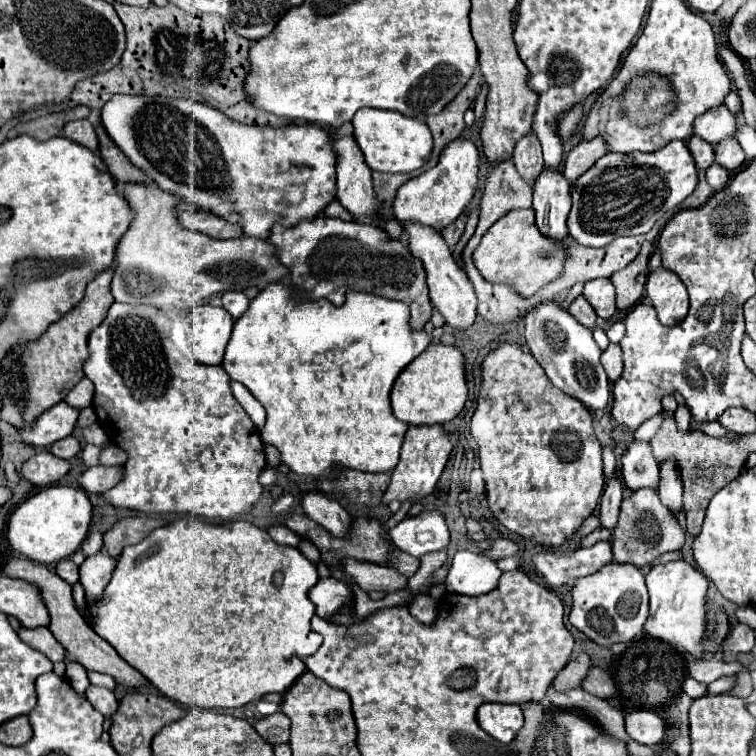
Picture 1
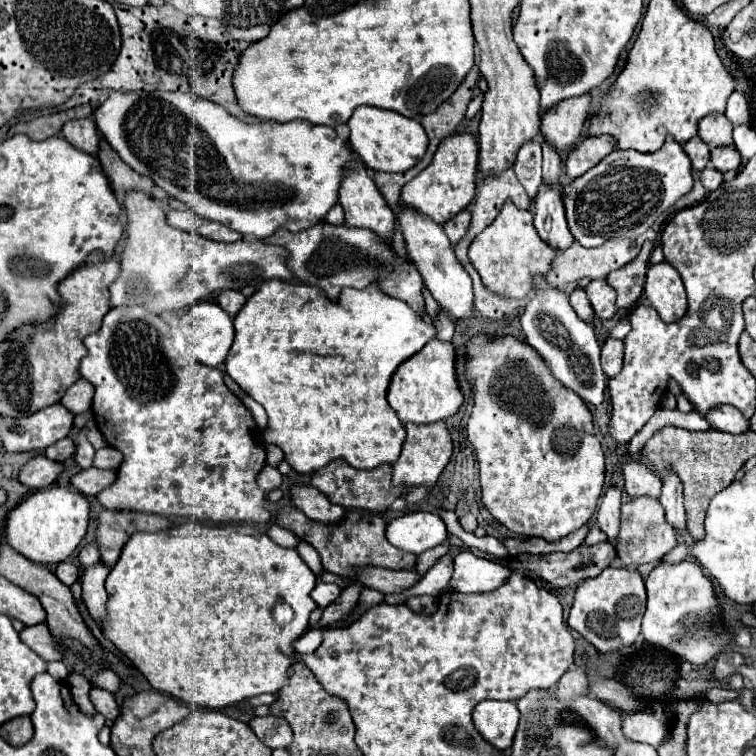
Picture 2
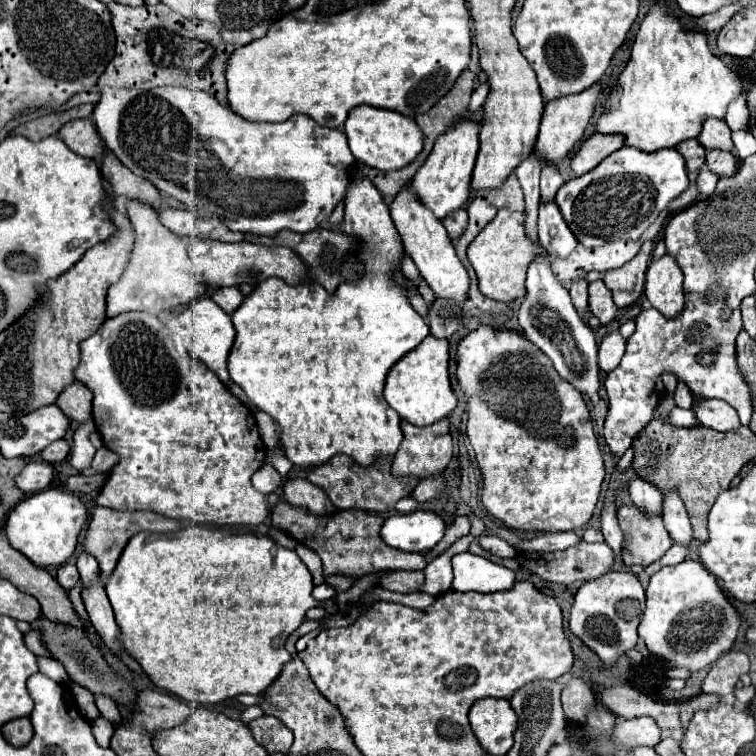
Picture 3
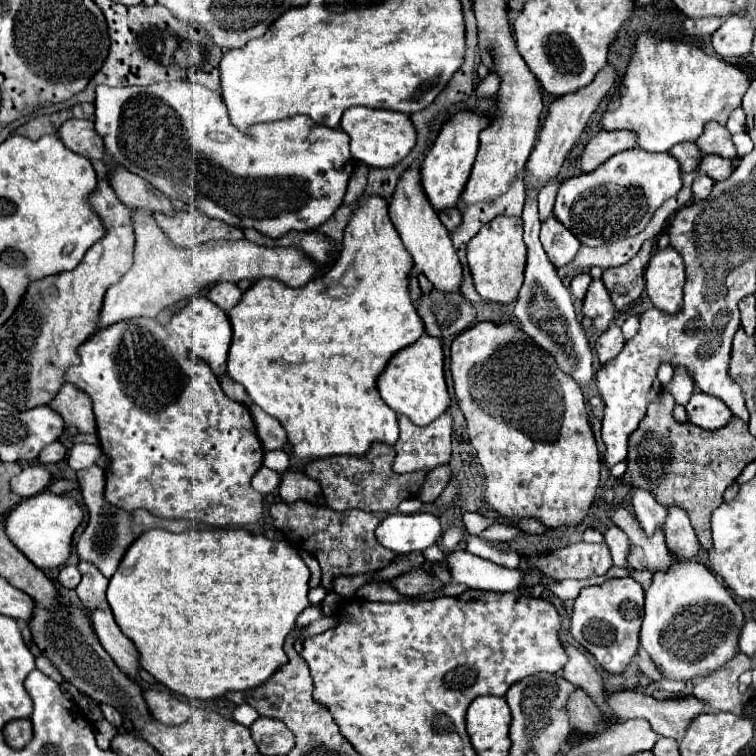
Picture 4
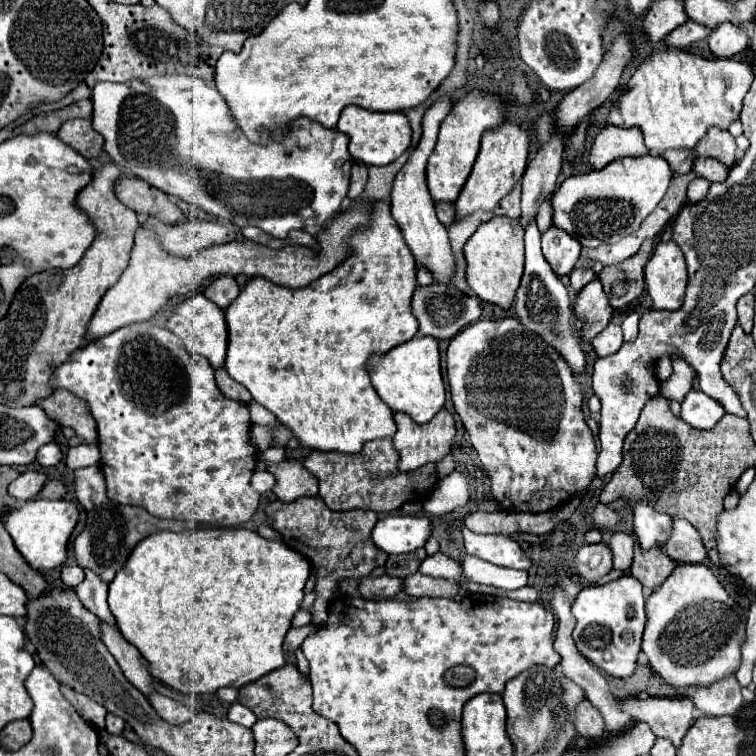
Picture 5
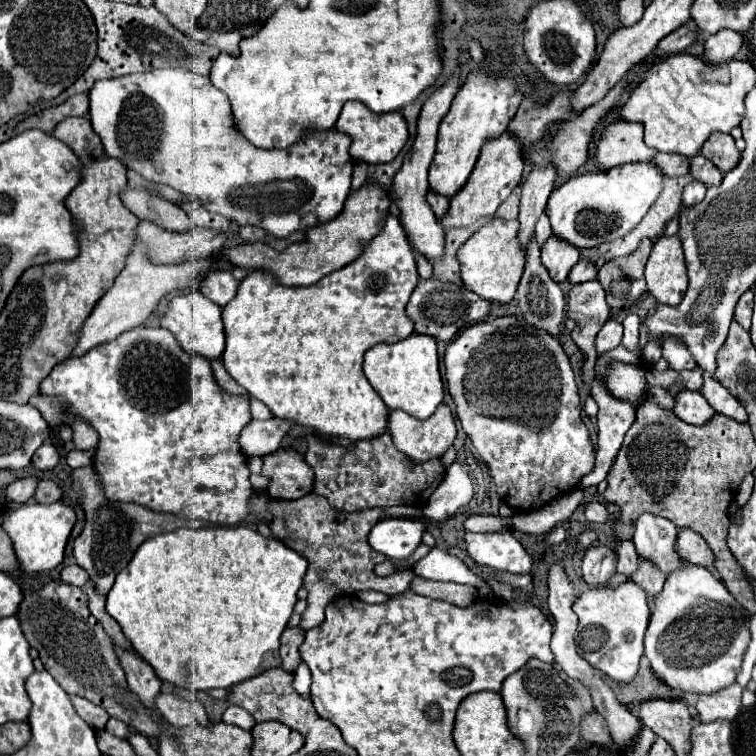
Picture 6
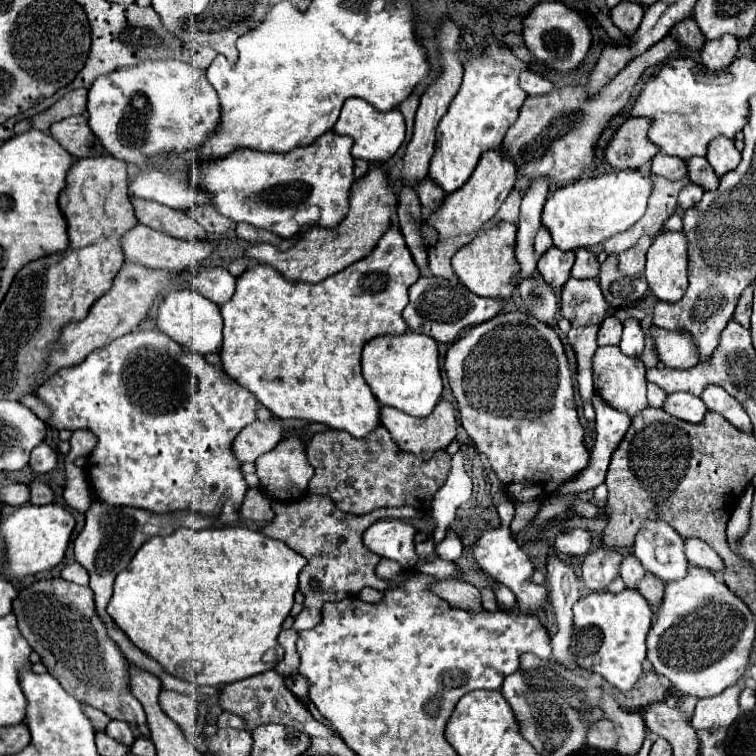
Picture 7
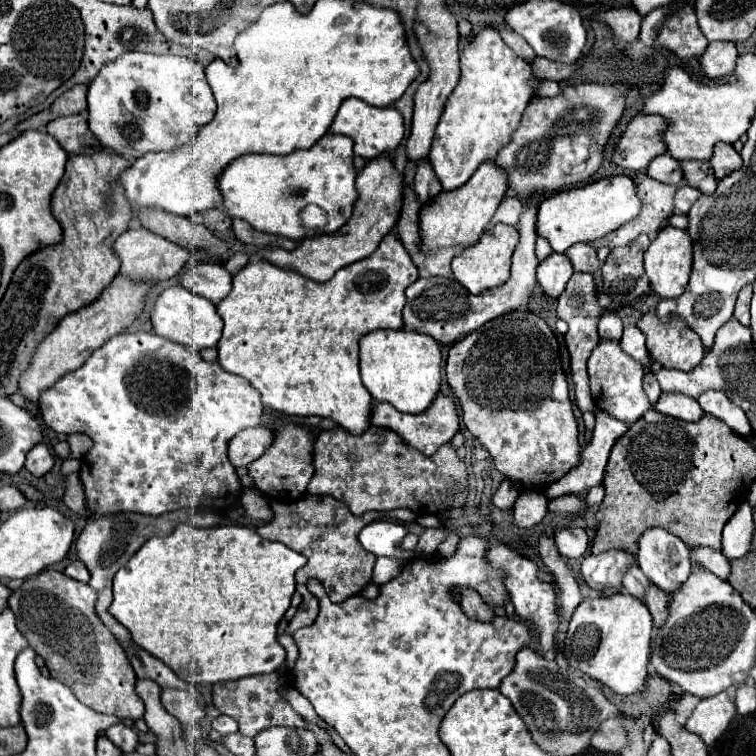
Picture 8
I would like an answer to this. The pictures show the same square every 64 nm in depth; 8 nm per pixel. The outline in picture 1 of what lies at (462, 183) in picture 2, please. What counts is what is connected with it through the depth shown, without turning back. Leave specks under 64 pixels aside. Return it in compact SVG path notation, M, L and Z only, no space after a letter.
M456 138L456 140L448 142L434 168L408 180L398 190L398 196L392 206L394 218L400 222L408 222L408 220L420 222L420 224L432 226L436 230L442 230L444 226L452 224L468 208L468 204L476 192L478 164L480 164L480 154L470 140Z

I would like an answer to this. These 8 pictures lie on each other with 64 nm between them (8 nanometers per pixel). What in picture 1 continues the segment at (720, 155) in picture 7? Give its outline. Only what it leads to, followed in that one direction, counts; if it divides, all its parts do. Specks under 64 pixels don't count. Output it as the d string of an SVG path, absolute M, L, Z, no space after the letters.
M726 106L714 108L696 118L694 122L694 136L704 138L712 146L716 146L724 138L734 136L734 132L736 132L736 120Z

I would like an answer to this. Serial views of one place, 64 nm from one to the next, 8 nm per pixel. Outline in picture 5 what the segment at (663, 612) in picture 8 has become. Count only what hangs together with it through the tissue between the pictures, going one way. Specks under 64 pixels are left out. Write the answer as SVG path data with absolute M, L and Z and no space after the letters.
M636 544L636 556L630 568L630 574L640 580L640 584L646 588L646 592L658 590L658 586L664 584L664 580L674 570L676 562L672 562L662 550L648 550L642 552Z

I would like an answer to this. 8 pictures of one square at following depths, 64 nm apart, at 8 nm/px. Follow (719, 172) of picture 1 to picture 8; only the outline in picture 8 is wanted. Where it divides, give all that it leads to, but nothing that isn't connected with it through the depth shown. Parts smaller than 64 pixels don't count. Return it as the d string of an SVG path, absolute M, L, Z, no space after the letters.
M684 184L684 186L678 188L678 192L676 192L676 196L674 196L674 208L676 208L678 212L686 214L700 196L702 196L700 190L694 190L692 186L686 186L686 184Z

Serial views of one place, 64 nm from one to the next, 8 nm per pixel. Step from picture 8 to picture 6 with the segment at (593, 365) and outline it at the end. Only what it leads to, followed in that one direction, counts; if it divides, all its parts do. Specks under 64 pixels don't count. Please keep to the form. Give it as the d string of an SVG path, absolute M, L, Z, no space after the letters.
M612 360L608 364L604 382L606 382L608 392L614 398L618 398L622 402L630 402L634 408L638 408L646 400L648 382L644 378L644 368L642 366Z

